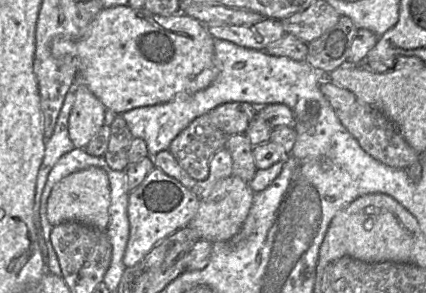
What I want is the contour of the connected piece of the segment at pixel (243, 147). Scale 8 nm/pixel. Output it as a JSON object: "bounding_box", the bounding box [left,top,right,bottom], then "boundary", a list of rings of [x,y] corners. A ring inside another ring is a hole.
{"bounding_box":[225,133,257,183],"boundary":[[[244,133],[229,135],[225,145],[232,157],[232,175],[240,177],[247,183],[253,179],[257,171],[253,147]]]}

